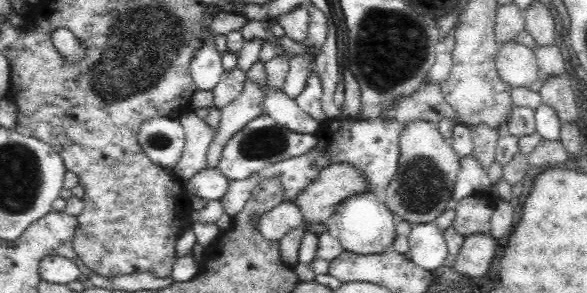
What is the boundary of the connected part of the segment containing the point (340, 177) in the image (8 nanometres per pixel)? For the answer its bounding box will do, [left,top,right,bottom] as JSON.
[294,162,371,231]

